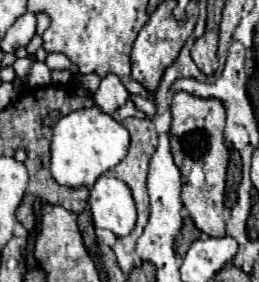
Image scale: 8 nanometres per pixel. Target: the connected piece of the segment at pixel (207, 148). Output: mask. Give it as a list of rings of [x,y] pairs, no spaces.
[[[176,93],[172,97],[170,145],[174,163],[182,173],[182,203],[194,225],[208,237],[226,235],[224,189],[230,153],[224,145],[224,119],[224,107],[216,99],[200,99],[188,93]]]

